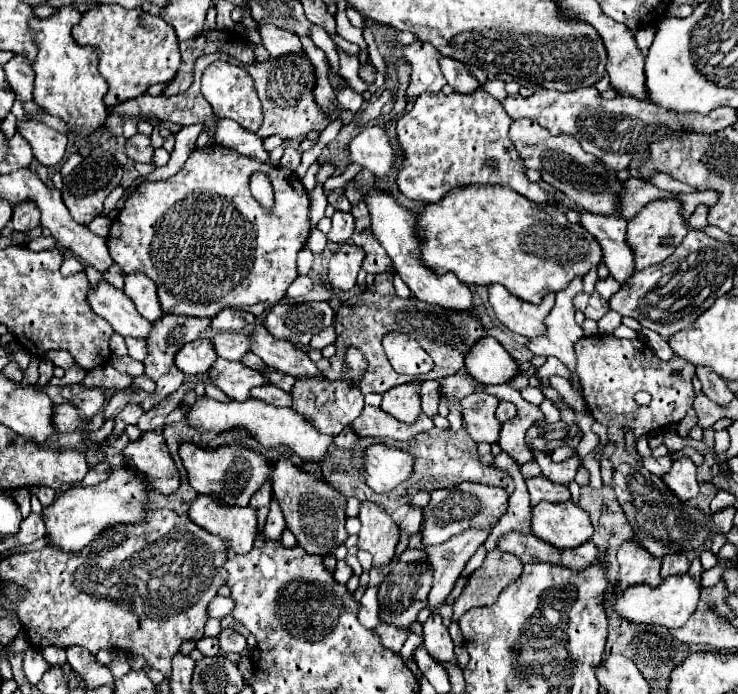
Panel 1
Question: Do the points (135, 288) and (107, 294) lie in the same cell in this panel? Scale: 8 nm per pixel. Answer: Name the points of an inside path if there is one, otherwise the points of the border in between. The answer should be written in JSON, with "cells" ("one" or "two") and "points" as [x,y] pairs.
{"cells":"two","points":[[123,290],[132,299],[132,302],[135,304],[136,310],[140,313],[140,316],[143,316],[146,320],[149,320],[153,323]]}

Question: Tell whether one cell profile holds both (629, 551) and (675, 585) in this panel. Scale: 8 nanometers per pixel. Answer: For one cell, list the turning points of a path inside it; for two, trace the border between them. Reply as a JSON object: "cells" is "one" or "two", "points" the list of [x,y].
{"cells":"two","points":[[618,592],[625,592],[625,589],[631,588],[633,585],[648,585],[652,588],[657,588],[663,582],[663,579]]}

